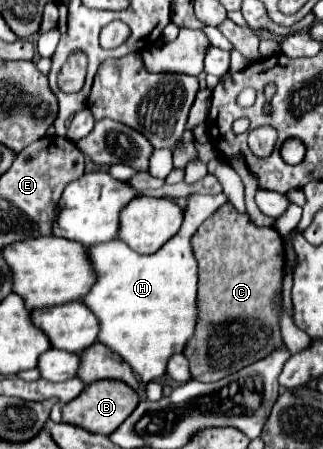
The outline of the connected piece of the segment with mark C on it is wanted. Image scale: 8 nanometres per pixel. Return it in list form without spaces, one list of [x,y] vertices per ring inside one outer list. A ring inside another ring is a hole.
[[[231,203],[221,205],[191,237],[193,255],[197,255],[199,265],[199,291],[197,291],[197,327],[189,345],[185,345],[183,355],[189,361],[191,377],[203,383],[219,381],[243,367],[267,357],[277,349],[281,339],[279,315],[273,307],[275,295],[281,291],[283,281],[283,261],[285,247],[281,235],[273,227],[255,227],[249,215],[241,215]]]

